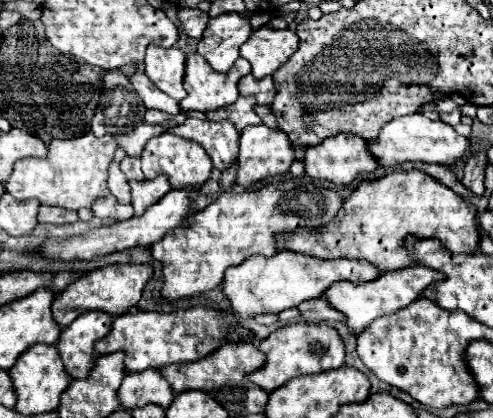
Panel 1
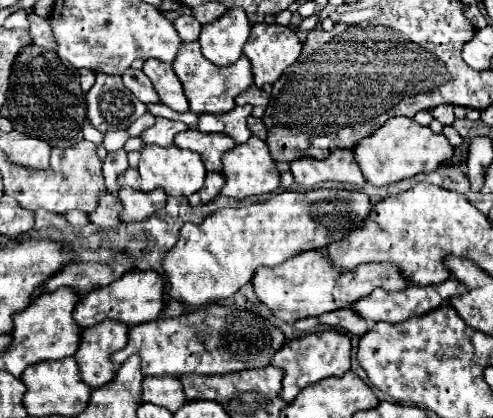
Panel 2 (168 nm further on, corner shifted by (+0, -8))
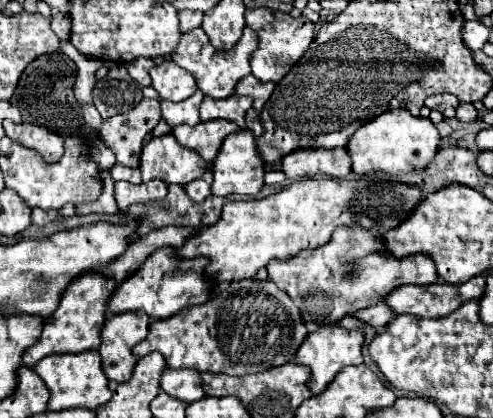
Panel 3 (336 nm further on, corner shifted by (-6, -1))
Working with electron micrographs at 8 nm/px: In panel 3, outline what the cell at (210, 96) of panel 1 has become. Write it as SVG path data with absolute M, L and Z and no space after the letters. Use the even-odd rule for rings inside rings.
M246 27L242 33L242 39L238 41L238 45L234 45L234 49L222 53L218 49L214 49L210 45L210 39L206 37L204 29L192 29L182 33L178 47L172 53L172 59L184 67L188 73L192 73L192 77L196 79L196 85L204 91L204 95L214 97L214 99L224 99L230 97L234 93L234 85L238 83L238 79L250 75L250 63L248 57L252 55L252 51L256 49L256 33Z

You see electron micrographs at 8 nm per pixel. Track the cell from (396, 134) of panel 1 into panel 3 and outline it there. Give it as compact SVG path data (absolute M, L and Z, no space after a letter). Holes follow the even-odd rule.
M390 109L366 125L362 125L348 141L346 149L352 159L352 173L368 175L368 173L410 173L416 169L424 169L436 155L440 145L440 133L430 119L414 117L406 109Z

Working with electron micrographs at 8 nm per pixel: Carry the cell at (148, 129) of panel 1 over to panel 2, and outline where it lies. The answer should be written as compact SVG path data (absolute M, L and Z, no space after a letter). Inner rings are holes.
M156 118L156 124L140 134L144 144L158 144L158 146L170 146L174 136L182 130L188 130L186 124L166 120L166 118Z

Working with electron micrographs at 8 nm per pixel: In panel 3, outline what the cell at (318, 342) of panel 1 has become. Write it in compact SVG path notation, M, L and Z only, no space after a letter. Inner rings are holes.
M322 325L314 333L306 337L306 341L300 345L296 353L296 363L306 365L312 369L312 393L322 393L332 379L348 365L362 365L362 343L364 343L364 329L344 329L340 325Z

